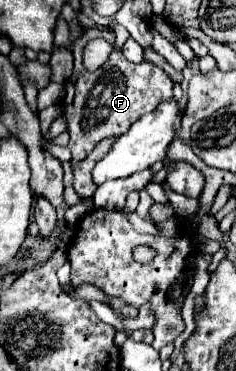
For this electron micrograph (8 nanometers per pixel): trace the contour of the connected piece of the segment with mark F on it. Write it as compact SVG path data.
M63 18L59 20L55 44L70 46L74 57L73 74L65 82L65 96L63 96L63 108L67 112L67 130L71 134L69 148L73 152L73 160L71 160L73 164L81 162L97 146L97 142L101 142L103 138L109 138L109 136L125 134L139 116L153 112L163 100L171 100L171 96L173 96L173 82L163 68L159 68L151 62L131 64L129 60L123 58L123 54L115 52L115 49L111 52L111 60L103 68L89 72L83 66L85 44L96 38L103 38L110 42L111 38L116 37L113 30L114 24L115 21L111 20L108 31L84 28L83 36L70 42L71 34L67 24Z

